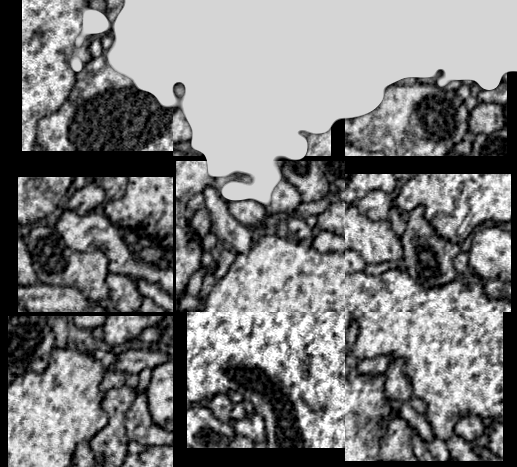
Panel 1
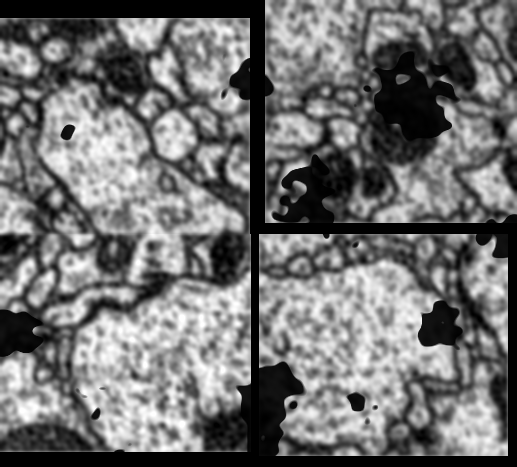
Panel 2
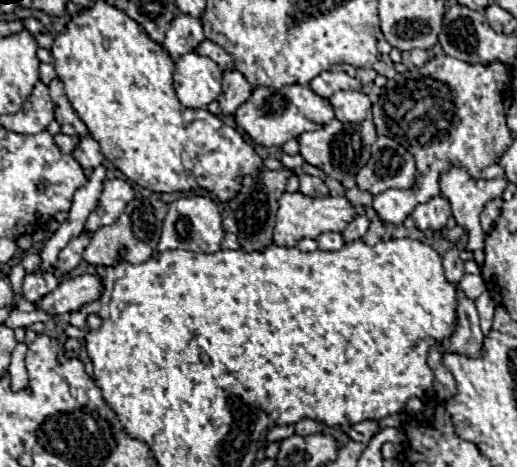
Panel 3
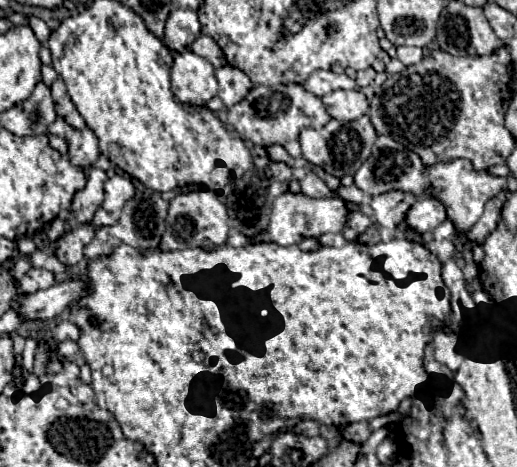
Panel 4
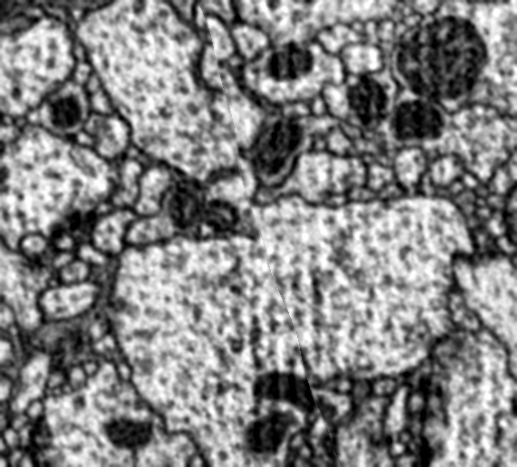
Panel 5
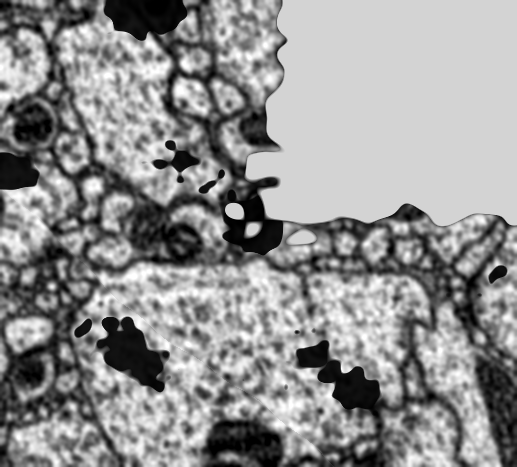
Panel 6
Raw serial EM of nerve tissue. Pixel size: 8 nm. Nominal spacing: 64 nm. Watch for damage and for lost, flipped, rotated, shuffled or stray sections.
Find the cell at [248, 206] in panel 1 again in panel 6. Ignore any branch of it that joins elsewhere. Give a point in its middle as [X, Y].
[409, 251]

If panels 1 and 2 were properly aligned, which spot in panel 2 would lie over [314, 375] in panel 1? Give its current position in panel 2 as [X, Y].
[189, 415]

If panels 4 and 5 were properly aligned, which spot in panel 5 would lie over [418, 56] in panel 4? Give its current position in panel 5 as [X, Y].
[437, 8]

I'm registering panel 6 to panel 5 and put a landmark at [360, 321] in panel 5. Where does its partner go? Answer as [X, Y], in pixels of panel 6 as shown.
[317, 391]

